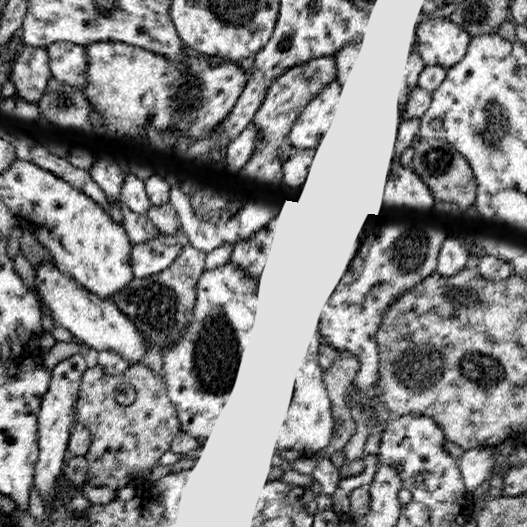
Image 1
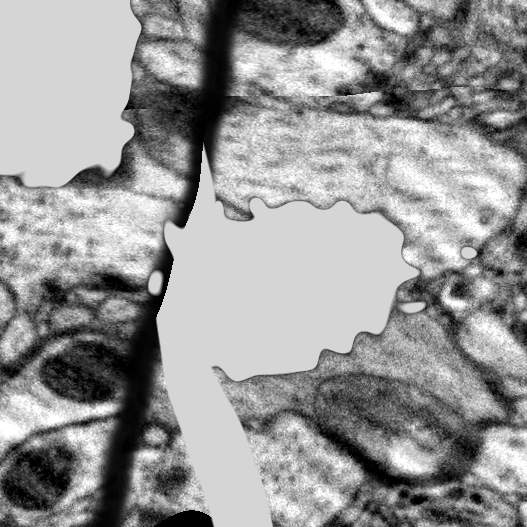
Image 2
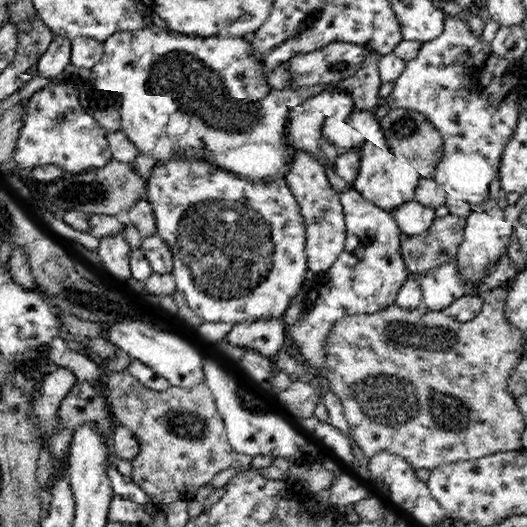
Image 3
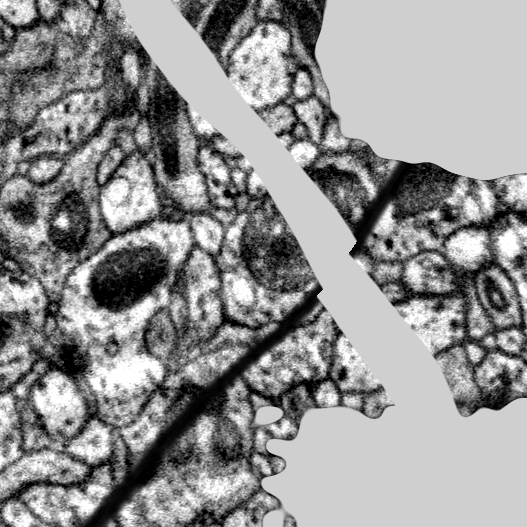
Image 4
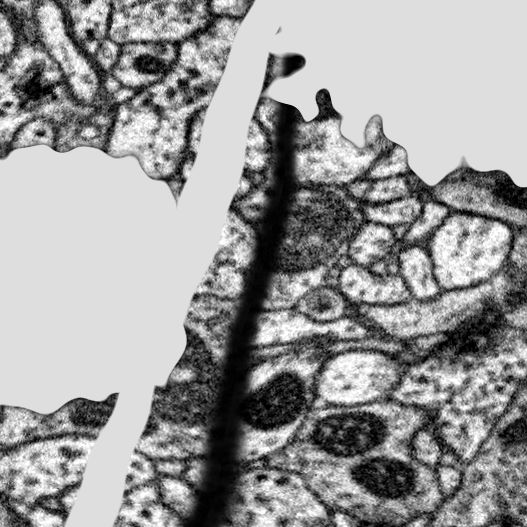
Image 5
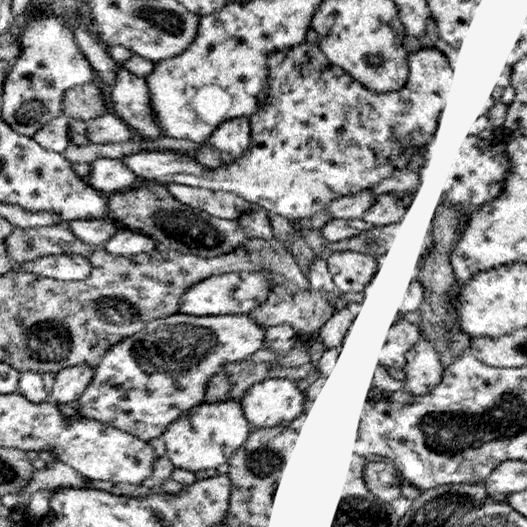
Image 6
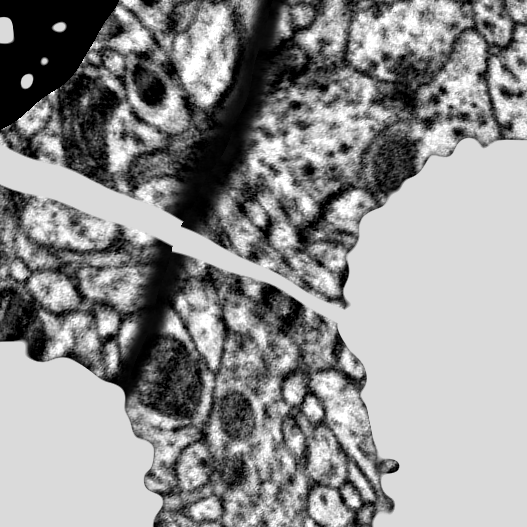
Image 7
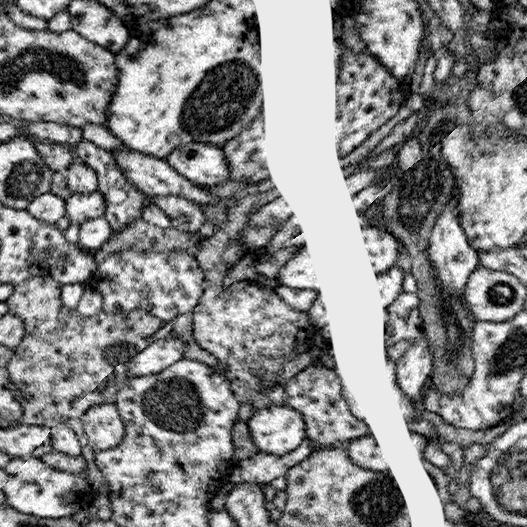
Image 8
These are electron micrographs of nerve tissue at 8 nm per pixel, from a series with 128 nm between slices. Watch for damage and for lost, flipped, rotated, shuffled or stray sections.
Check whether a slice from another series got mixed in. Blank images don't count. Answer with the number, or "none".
2

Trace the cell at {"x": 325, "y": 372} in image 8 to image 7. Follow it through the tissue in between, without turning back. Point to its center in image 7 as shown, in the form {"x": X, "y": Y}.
{"x": 134, "y": 289}

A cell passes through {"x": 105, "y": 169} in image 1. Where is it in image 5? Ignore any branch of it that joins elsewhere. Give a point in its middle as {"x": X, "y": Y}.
{"x": 414, "y": 270}

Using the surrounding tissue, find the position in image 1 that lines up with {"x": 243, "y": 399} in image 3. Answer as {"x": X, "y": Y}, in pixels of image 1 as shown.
{"x": 191, "y": 388}

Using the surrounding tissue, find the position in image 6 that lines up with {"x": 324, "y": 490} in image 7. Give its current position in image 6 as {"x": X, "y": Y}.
{"x": 4, "y": 254}

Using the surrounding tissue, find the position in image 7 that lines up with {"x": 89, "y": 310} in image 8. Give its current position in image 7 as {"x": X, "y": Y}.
{"x": 289, "y": 414}

